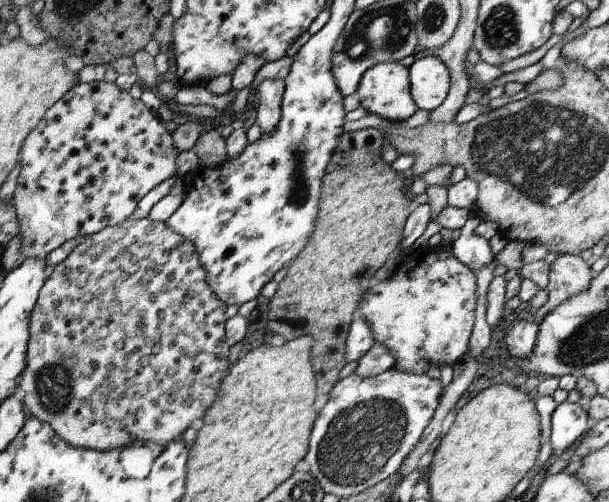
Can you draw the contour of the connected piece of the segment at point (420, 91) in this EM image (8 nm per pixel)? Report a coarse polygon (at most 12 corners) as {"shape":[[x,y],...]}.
{"shape":[[438,56],[409,66],[417,108],[448,98],[452,74]]}

